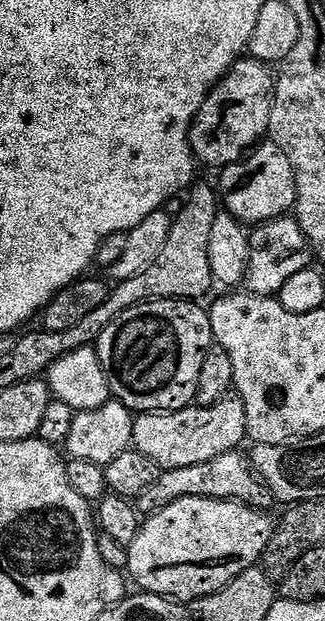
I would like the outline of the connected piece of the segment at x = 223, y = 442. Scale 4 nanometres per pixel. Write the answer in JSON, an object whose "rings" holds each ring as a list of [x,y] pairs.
{"rings":[[[224,398],[217,404],[182,408],[179,412],[147,414],[142,419],[135,425],[134,447],[145,458],[159,464],[159,467],[163,470],[197,466],[198,464],[209,462],[226,452],[234,452],[240,447],[239,443],[245,440],[247,436],[245,406],[243,405],[243,401],[238,398]]]}

